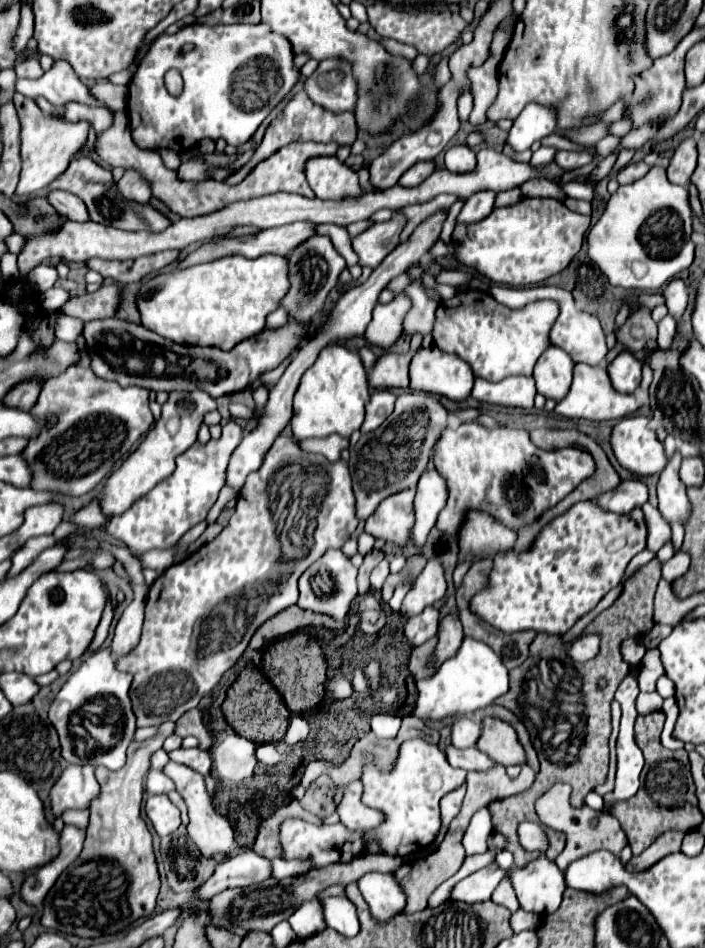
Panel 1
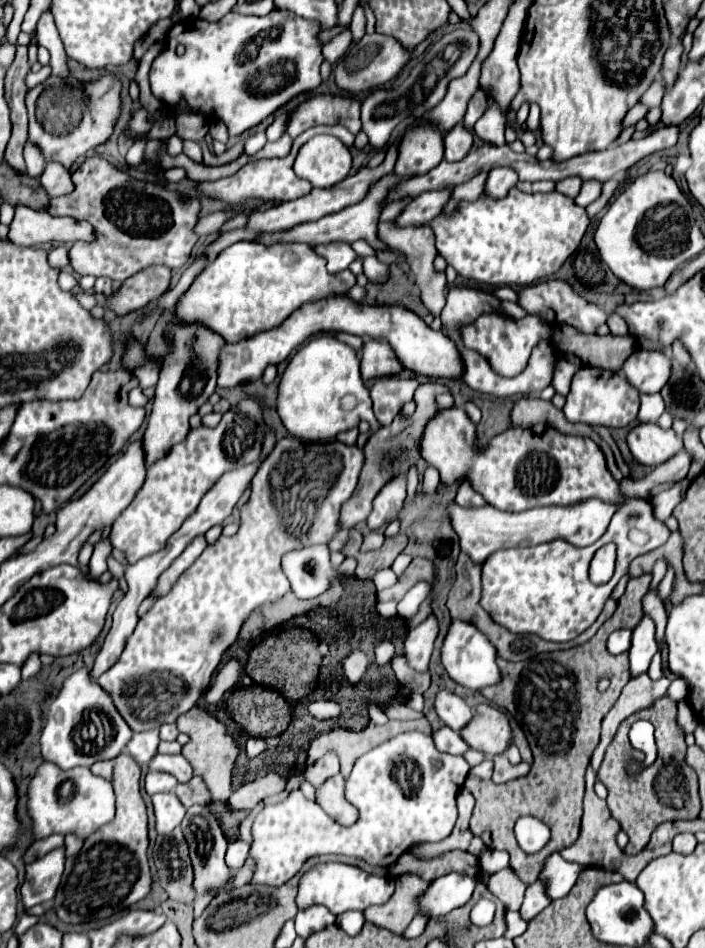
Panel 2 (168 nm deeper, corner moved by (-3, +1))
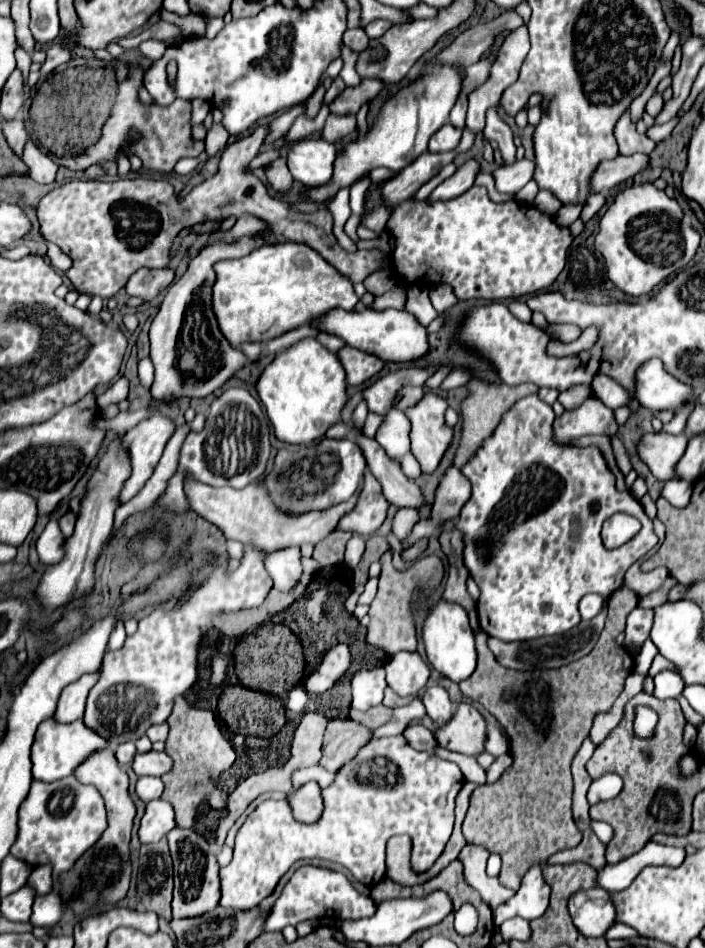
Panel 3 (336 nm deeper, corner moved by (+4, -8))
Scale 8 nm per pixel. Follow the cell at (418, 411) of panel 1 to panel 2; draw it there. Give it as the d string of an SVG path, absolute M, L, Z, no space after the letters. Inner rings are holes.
M424 383L416 389L414 393L414 403L416 403L416 409L412 415L404 415L404 413L398 413L392 421L392 425L388 427L380 427L376 433L372 433L364 445L364 467L362 467L362 473L360 473L360 481L358 481L358 487L354 491L354 497L342 507L342 527L346 529L352 529L356 527L358 523L366 521L368 515L372 513L372 501L376 499L376 495L380 493L380 489L390 483L394 477L398 475L406 475L408 469L412 465L416 465L420 461L420 439L422 439L422 433L426 429L426 425L438 415L438 409L440 405L436 403L436 397L446 393L448 389L440 383Z

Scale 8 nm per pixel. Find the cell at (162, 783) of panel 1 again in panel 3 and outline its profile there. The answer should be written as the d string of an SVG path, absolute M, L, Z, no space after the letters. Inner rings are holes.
M141 776L135 784L135 794L143 800L143 802L149 802L149 800L155 800L159 798L163 792L163 782L161 778L153 778L153 776Z

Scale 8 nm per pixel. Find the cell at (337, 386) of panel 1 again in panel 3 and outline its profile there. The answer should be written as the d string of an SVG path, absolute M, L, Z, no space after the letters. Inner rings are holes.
M305 338L279 352L259 374L255 388L265 404L275 436L289 444L311 444L321 440L327 428L341 420L341 408L349 398L345 392L345 370L339 358L315 338Z

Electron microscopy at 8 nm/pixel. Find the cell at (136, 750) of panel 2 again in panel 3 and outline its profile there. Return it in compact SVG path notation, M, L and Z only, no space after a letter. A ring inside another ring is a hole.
M125 742L125 744L121 744L119 748L117 748L117 762L121 764L121 766L129 766L131 764L131 758L137 754L137 750L135 750L135 744L133 742Z

